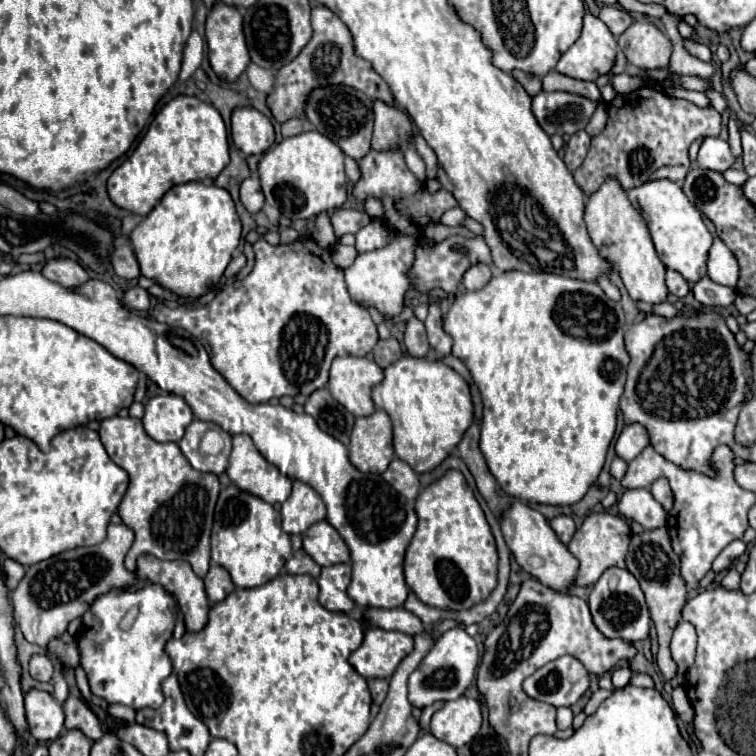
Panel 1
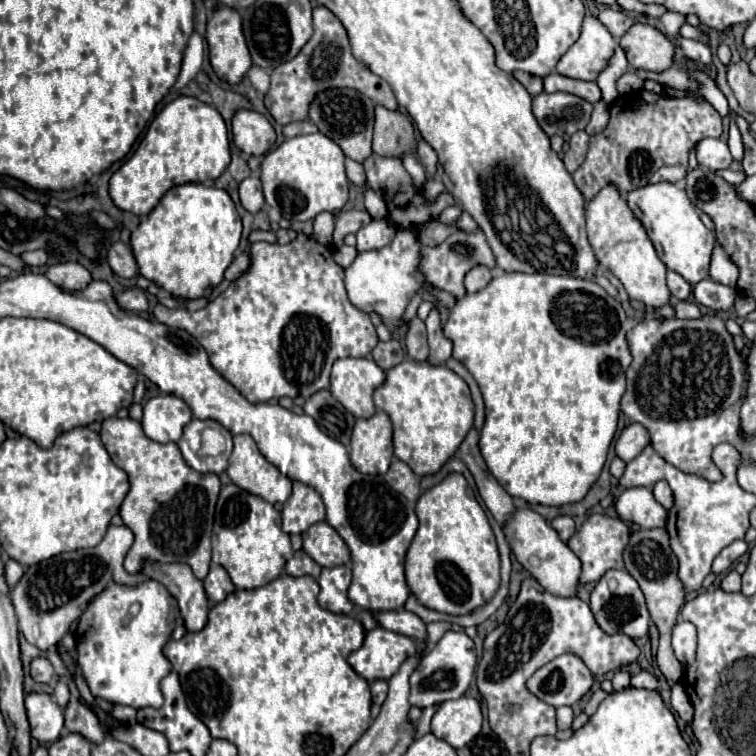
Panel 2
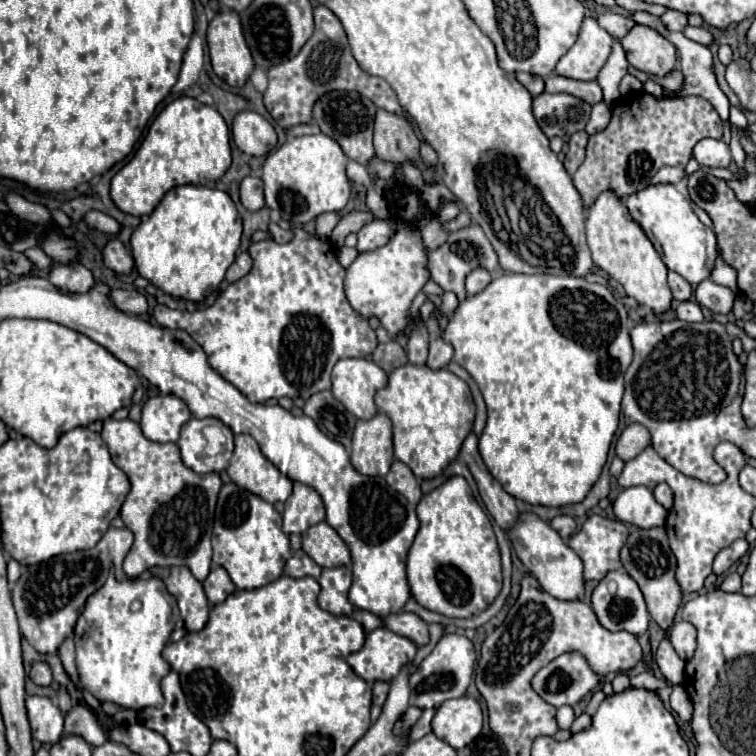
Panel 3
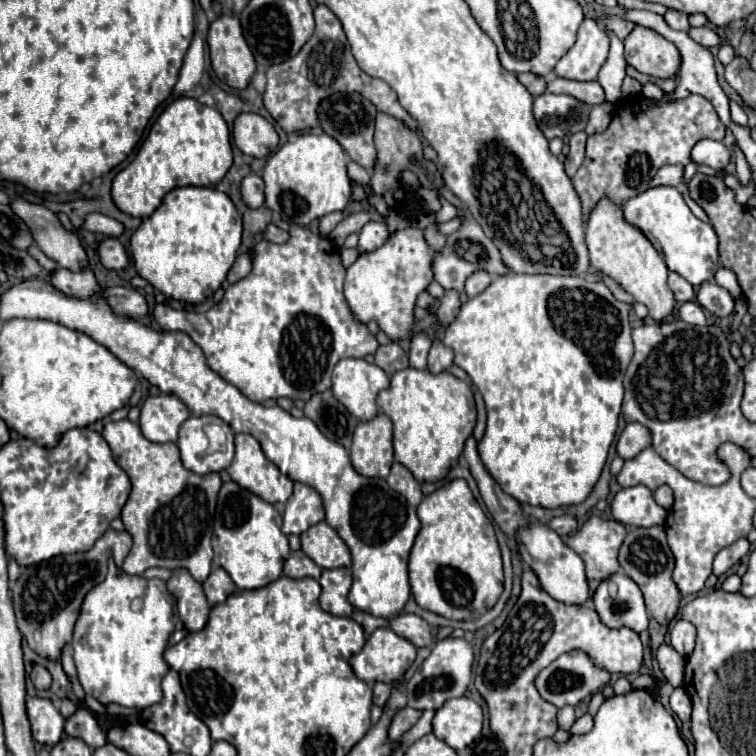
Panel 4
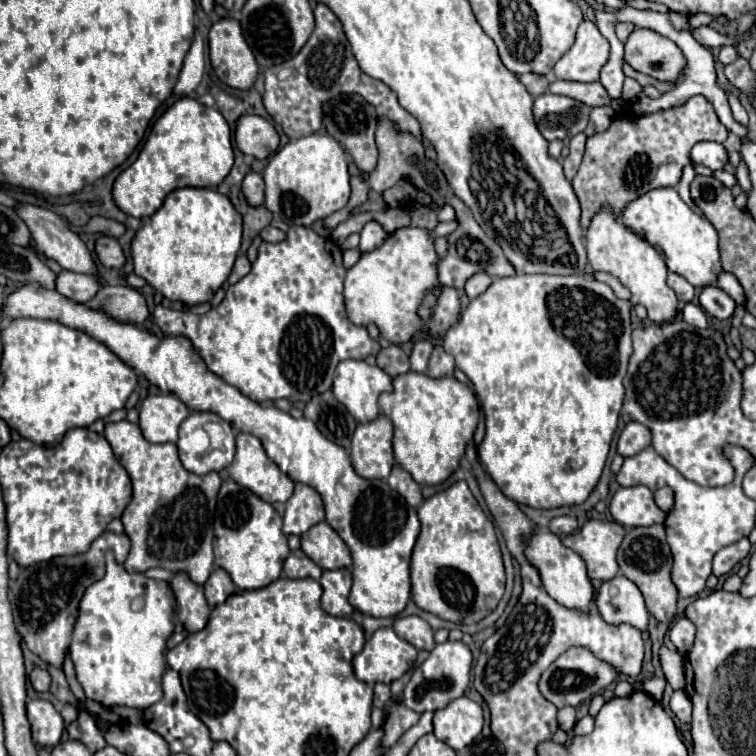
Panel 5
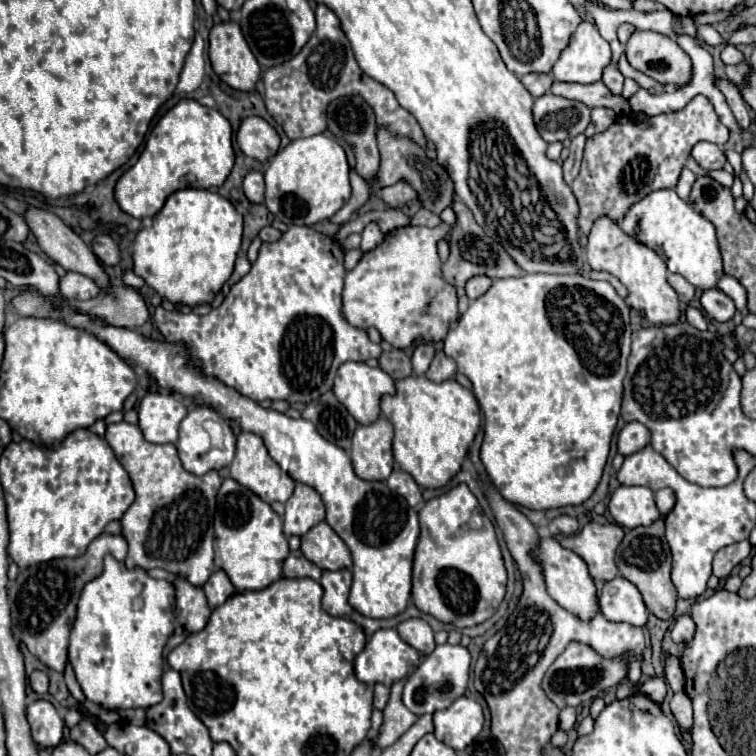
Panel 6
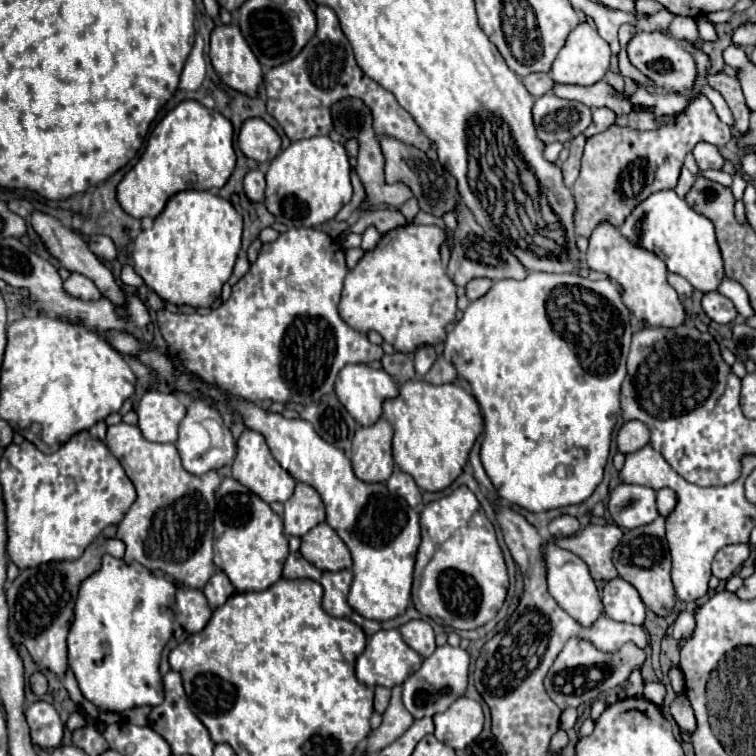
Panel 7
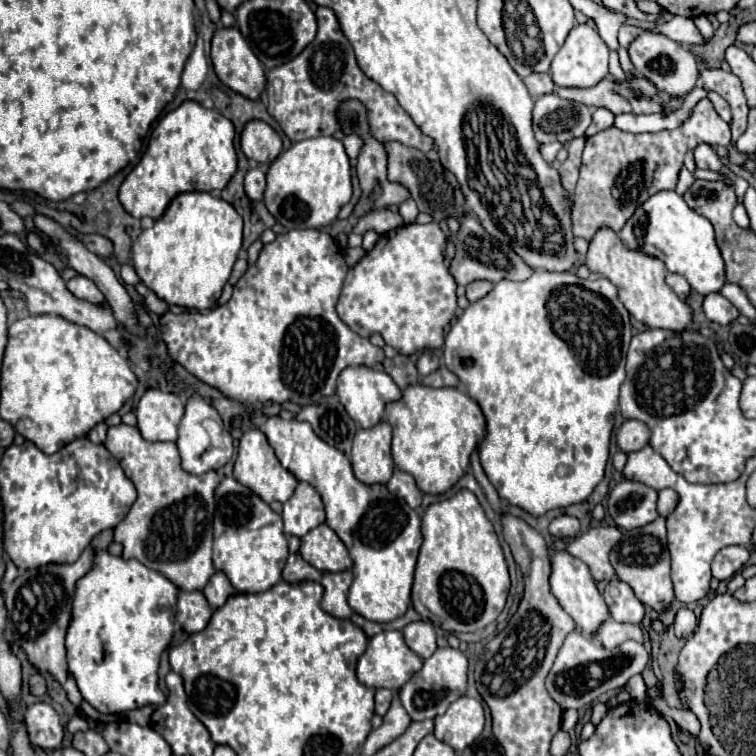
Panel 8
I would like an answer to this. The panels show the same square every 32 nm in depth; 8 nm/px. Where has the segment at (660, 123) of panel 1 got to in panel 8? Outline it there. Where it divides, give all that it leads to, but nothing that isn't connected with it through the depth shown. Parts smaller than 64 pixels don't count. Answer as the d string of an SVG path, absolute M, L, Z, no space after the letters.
M704 98L694 108L690 120L676 130L662 130L656 134L628 134L618 128L606 128L586 140L580 178L574 192L572 206L572 232L576 238L584 238L590 242L600 228L610 228L620 232L624 224L630 220L634 210L648 200L648 188L652 182L652 174L658 162L664 156L684 156L688 150L696 148L702 140L708 144L730 146L730 126L720 118L714 110L712 102Z

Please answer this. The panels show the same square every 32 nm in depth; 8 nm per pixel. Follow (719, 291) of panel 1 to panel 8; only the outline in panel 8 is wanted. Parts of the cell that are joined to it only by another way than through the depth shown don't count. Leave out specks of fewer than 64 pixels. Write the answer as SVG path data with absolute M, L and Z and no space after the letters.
M708 294L704 298L704 312L708 316L708 320L718 322L718 324L732 324L740 312L734 304L730 304L722 294Z

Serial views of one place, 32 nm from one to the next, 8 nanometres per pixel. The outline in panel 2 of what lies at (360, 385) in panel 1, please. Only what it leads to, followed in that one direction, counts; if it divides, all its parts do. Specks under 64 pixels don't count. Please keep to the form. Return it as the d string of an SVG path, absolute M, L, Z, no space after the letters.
M340 358L332 368L330 392L356 418L368 418L376 414L372 394L384 380L386 374L374 360Z

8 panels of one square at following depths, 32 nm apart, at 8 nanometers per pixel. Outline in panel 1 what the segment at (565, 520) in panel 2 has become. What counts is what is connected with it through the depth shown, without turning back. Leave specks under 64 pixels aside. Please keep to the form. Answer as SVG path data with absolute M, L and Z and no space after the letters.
M556 516L556 518L550 520L550 526L554 528L554 532L558 534L558 538L560 538L564 544L568 544L568 540L574 536L574 530L576 530L574 520L572 520L570 516Z

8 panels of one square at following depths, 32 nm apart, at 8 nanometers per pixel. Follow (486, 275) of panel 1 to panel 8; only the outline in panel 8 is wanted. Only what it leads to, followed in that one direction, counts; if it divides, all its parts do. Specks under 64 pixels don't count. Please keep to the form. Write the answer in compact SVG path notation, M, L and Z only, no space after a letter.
M478 280L478 282L472 282L472 284L468 284L466 286L466 298L470 300L470 302L476 302L476 300L480 300L480 298L484 298L490 290L492 290L492 282L486 282L486 280Z

